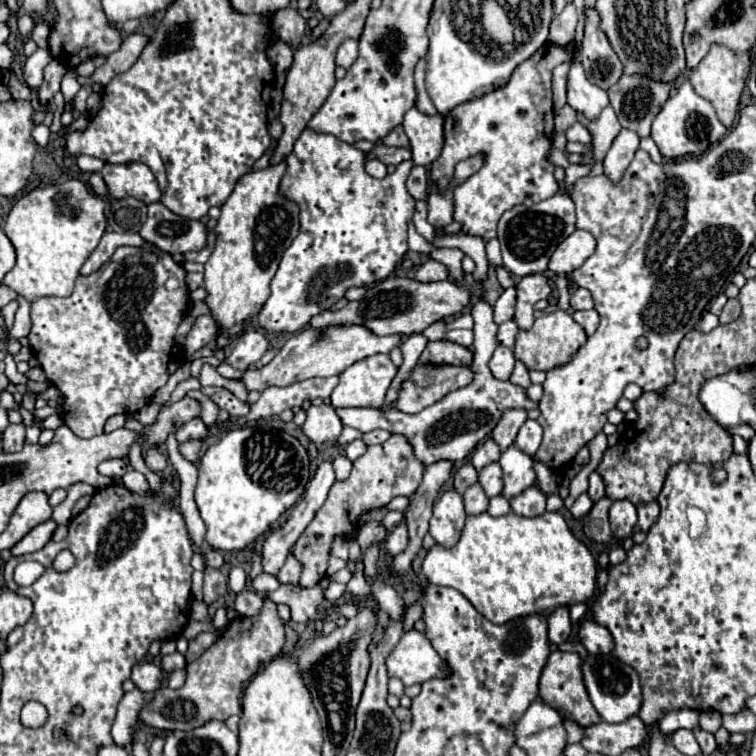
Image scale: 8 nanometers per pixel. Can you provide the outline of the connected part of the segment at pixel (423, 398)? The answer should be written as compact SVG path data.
M432 366L432 374L410 376L402 384L396 408L406 414L416 414L444 398L448 392L468 386L472 378L474 372L470 366Z

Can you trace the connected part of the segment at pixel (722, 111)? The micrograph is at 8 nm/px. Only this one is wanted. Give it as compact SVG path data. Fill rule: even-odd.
M714 44L710 48L708 56L698 64L698 68L690 70L688 80L692 82L696 94L714 106L718 120L726 128L732 128L736 112L740 108L740 98L742 98L742 92L744 92L744 86L748 80L748 72L750 72L750 56L748 54L734 54L732 50Z

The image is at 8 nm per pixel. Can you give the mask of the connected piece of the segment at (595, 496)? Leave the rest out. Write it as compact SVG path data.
M592 472L590 474L590 488L588 488L588 496L596 502L596 500L600 500L602 496L604 496L604 482L602 482L602 478L600 478L600 474L598 472Z

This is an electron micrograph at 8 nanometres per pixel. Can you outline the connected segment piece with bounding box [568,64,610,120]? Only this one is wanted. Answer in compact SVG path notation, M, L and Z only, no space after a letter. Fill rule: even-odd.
M572 64L568 72L568 104L588 120L596 120L596 116L610 104L608 94L588 82L582 64Z

